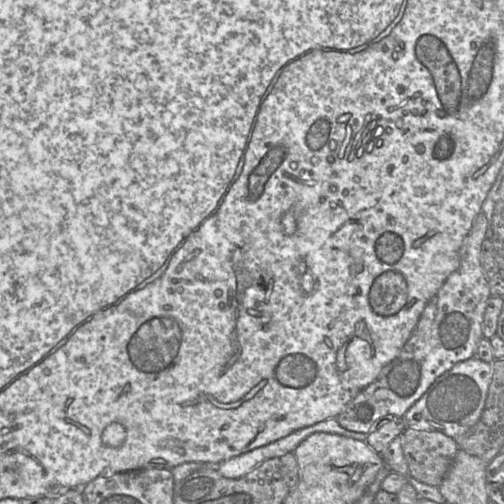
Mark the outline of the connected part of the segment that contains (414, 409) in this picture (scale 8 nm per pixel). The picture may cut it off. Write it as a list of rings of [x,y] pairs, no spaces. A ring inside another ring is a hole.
[[[476,356],[458,362],[438,377],[424,395],[408,409],[403,416],[406,428],[438,431],[453,439],[465,434],[481,417],[492,374],[492,363]]]

